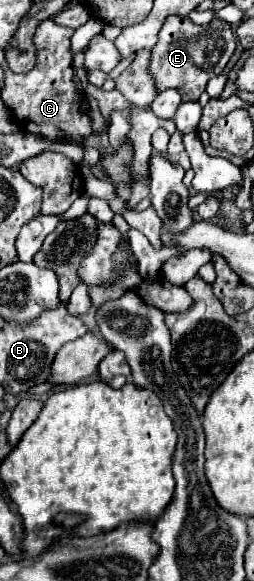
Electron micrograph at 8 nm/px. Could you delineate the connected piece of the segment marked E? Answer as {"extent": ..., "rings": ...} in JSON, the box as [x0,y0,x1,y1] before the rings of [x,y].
{"extent":[150,17,234,101],"rings":[[[170,17],[158,35],[156,47],[152,49],[150,73],[156,79],[158,91],[176,87],[182,95],[182,101],[198,101],[208,79],[222,73],[234,49],[234,33],[228,23],[212,19],[208,25],[194,25],[190,19]]]}

